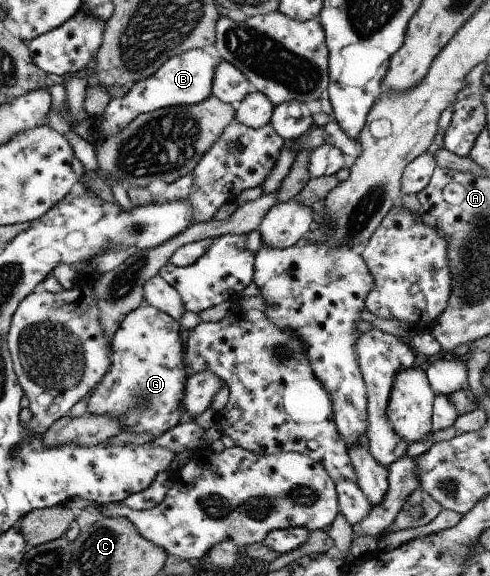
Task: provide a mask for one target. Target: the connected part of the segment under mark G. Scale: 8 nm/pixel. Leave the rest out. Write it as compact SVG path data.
M143 303L122 320L118 331L112 337L111 365L102 381L91 391L86 401L86 414L120 417L124 432L149 433L155 440L166 431L184 422L187 418L182 399L188 381L183 363L185 344L180 337L180 323L167 313Z

